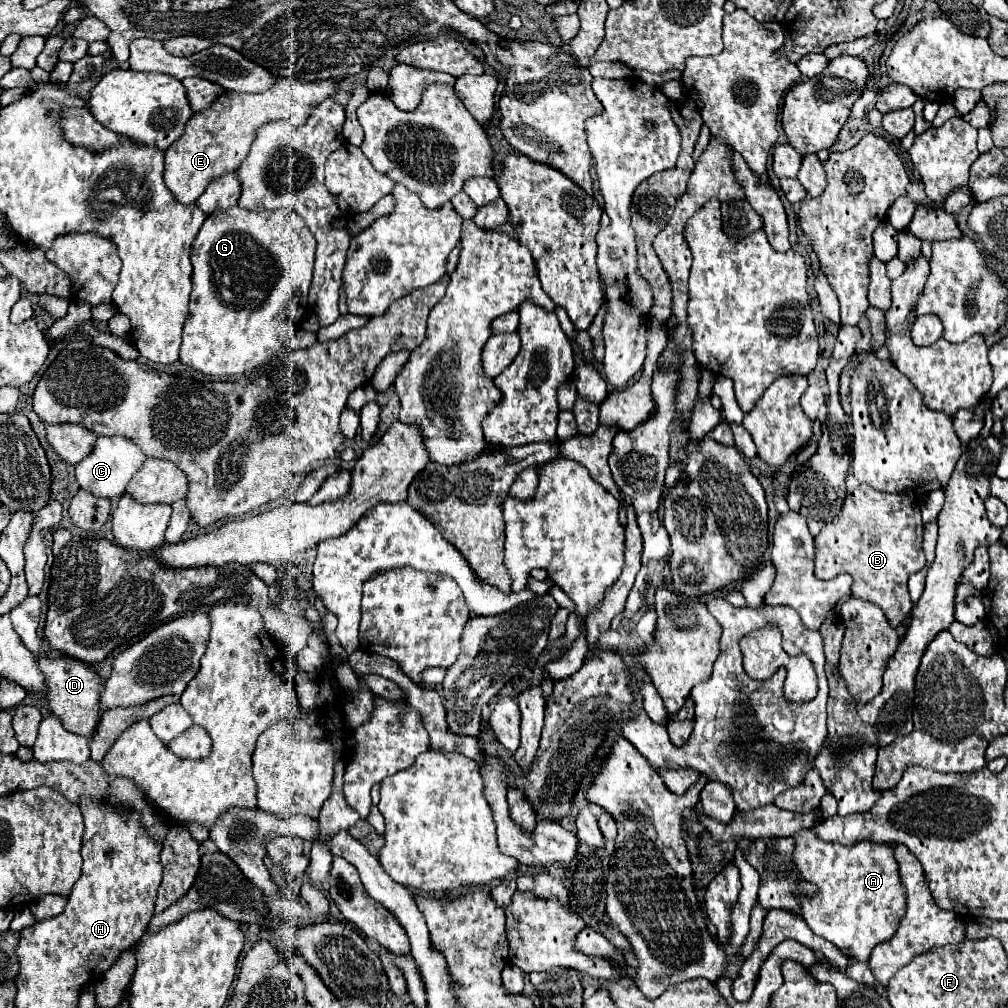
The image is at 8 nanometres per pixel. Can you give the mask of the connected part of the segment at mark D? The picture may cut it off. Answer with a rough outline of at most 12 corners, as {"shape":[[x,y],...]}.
{"shape":[[39,654],[49,710],[91,736],[99,674],[71,656]]}

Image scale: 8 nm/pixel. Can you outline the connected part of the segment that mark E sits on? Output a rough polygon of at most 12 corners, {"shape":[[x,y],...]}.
{"shape":[[341,78],[221,94],[165,150],[167,188],[195,204],[259,126],[335,96]]}

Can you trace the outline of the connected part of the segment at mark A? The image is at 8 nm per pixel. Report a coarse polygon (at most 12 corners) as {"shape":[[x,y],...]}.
{"shape":[[795,836],[809,928],[867,962],[903,888],[887,844]]}

